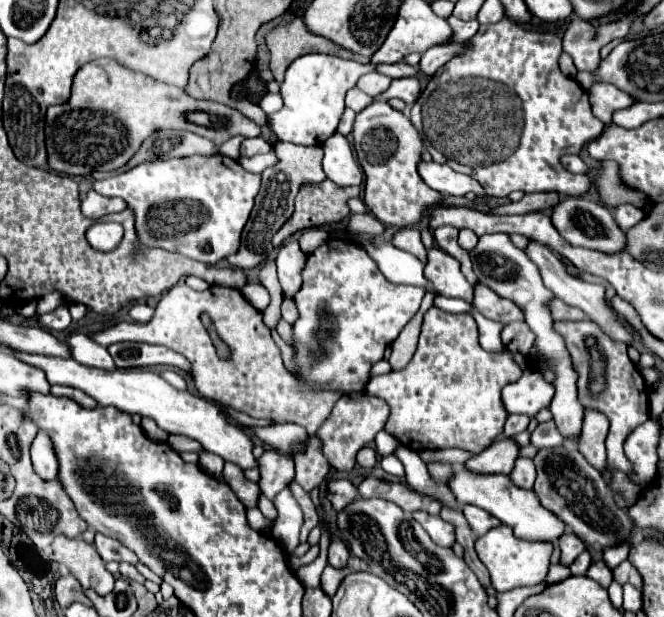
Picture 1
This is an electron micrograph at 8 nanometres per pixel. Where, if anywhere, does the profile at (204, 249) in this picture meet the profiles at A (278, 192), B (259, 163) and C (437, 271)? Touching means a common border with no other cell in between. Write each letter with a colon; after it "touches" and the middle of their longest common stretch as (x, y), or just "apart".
A: touches (248, 218)
B: touches (248, 170)
C: apart

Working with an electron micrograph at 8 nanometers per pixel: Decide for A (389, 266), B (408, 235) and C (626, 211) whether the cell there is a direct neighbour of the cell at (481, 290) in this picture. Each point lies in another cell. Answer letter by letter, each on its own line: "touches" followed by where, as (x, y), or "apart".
A: apart
B: apart
C: apart

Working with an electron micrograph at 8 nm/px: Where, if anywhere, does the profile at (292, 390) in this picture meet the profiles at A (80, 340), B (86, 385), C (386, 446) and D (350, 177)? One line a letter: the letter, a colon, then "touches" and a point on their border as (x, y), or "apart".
A: touches (94, 341)
B: touches (204, 397)
C: apart
D: apart

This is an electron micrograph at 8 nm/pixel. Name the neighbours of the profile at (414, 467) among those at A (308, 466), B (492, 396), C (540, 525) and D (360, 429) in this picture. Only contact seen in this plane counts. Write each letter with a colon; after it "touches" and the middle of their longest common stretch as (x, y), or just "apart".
A: apart
B: touches (409, 448)
C: touches (453, 494)
D: apart

